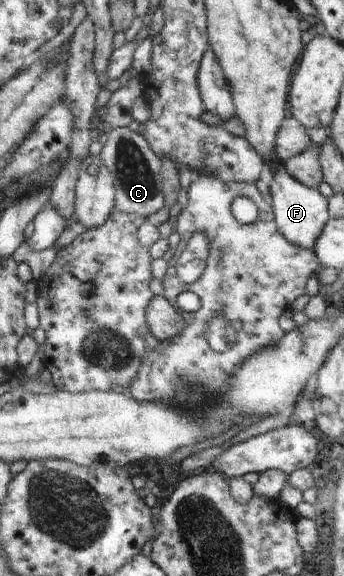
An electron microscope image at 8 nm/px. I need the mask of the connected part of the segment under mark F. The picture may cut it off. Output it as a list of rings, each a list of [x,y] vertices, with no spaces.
[[[277,169],[273,173],[269,187],[271,191],[271,209],[279,233],[282,233],[283,237],[291,242],[291,245],[313,252],[315,239],[319,237],[319,233],[321,233],[321,229],[327,221],[327,205],[325,203],[328,201],[323,199],[323,195],[317,189],[309,189],[309,187],[301,185],[299,181],[295,181],[294,177],[285,173],[283,169]]]

